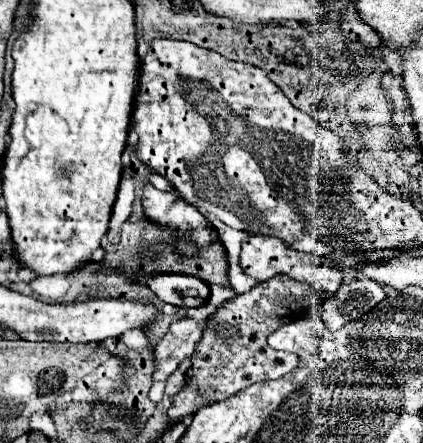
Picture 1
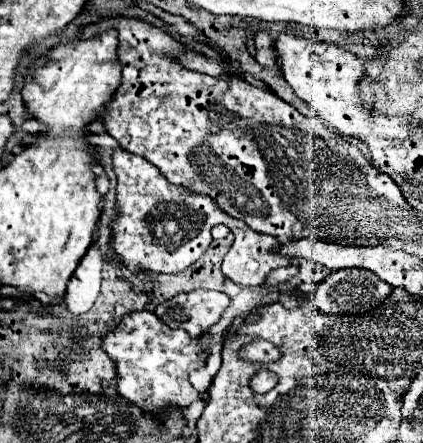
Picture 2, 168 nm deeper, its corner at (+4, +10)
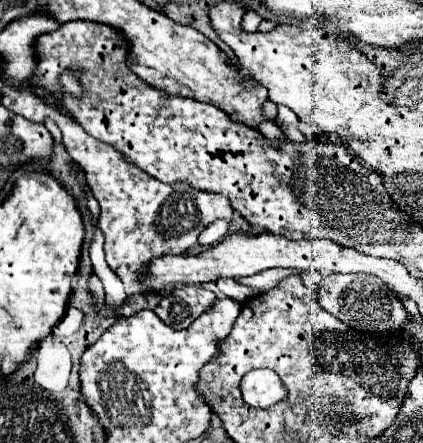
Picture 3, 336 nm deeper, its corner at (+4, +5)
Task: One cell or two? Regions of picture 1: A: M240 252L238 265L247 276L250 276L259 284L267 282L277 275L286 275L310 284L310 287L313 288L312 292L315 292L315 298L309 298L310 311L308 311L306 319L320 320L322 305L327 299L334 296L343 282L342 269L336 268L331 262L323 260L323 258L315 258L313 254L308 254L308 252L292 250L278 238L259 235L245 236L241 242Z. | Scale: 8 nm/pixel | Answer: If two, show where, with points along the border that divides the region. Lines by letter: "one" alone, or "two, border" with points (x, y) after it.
A: one

